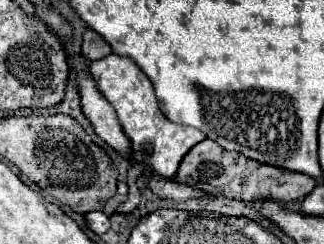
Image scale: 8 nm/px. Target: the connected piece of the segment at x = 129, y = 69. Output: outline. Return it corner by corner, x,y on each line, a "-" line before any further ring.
108,55
104,59
90,63
90,75
98,85
98,91
104,95
104,99
114,107
118,121
122,125
124,135
130,139
130,167
128,167
128,187
136,185
136,179
142,177
146,171
152,171
164,179
172,179
178,171
178,165
182,157
200,141
206,139
206,135
194,127
182,127
174,125
158,109
154,89
148,81
148,77
136,69
136,65
118,55

